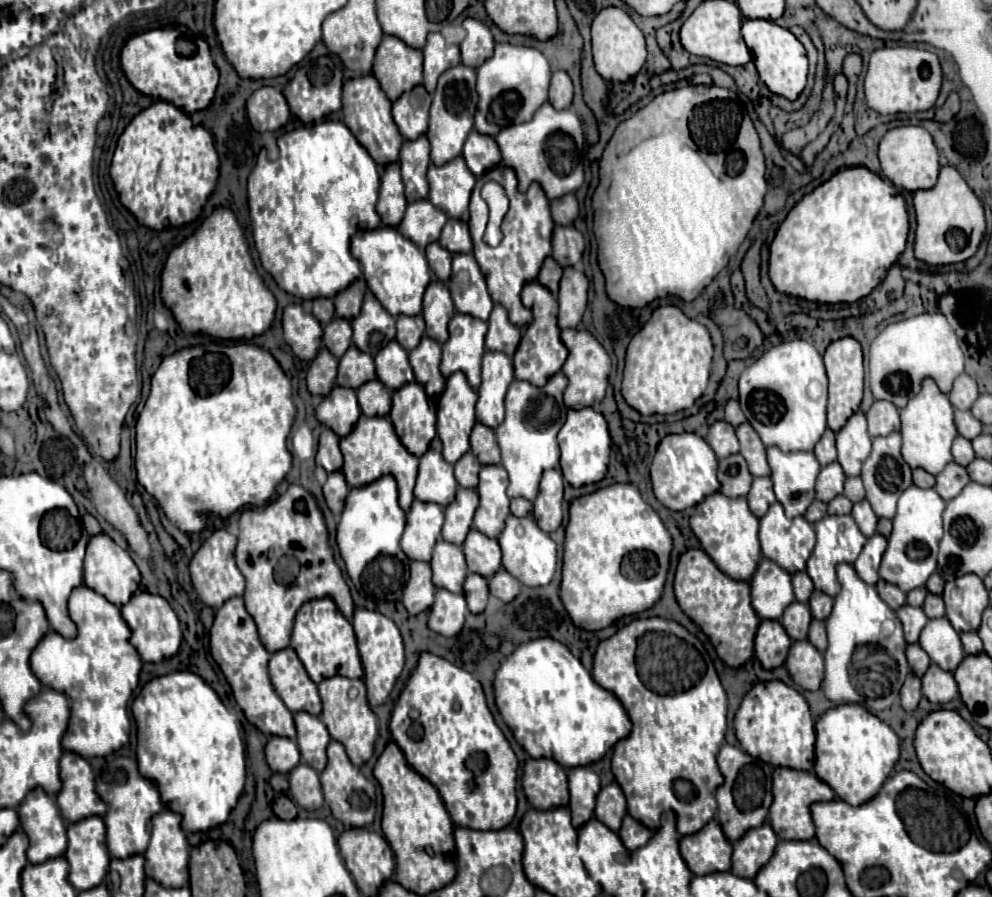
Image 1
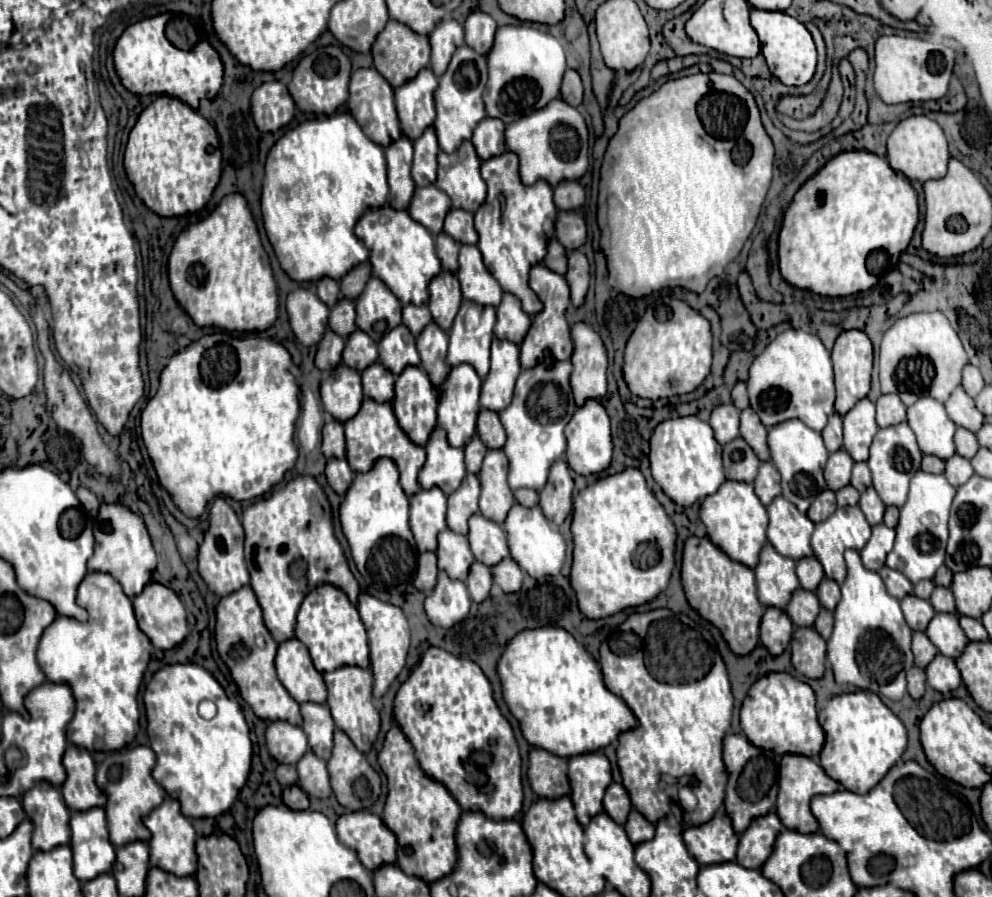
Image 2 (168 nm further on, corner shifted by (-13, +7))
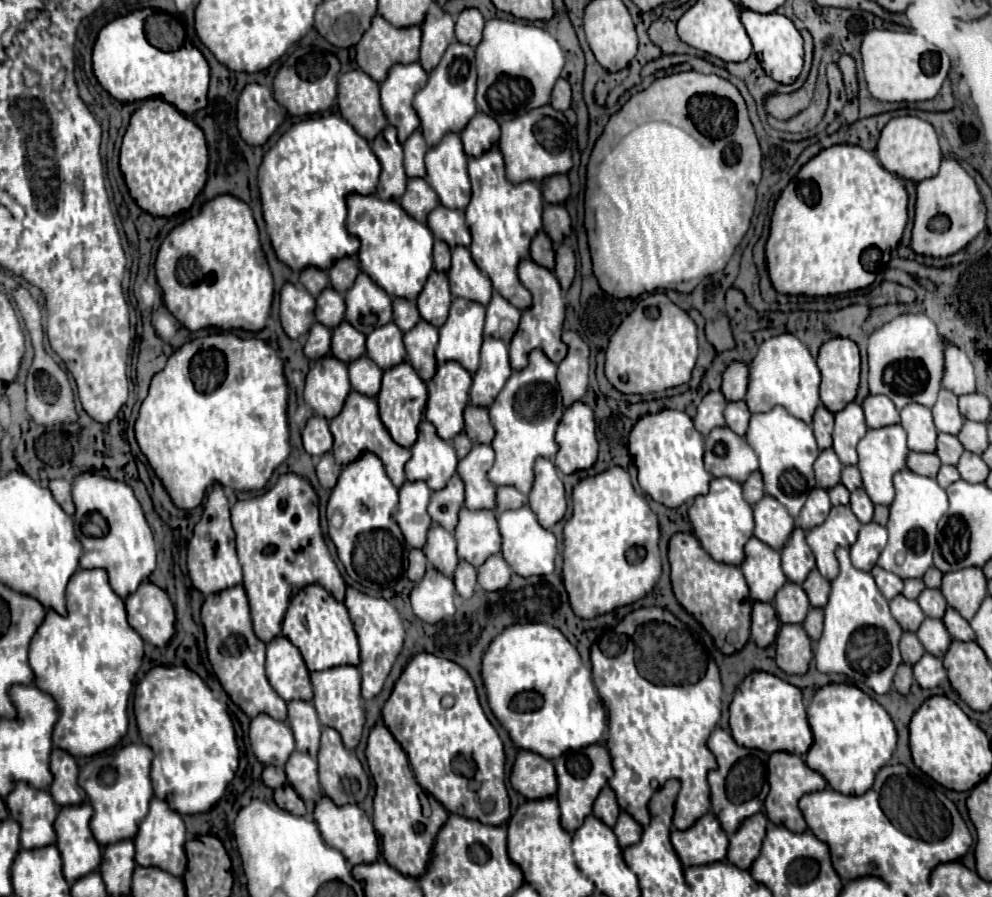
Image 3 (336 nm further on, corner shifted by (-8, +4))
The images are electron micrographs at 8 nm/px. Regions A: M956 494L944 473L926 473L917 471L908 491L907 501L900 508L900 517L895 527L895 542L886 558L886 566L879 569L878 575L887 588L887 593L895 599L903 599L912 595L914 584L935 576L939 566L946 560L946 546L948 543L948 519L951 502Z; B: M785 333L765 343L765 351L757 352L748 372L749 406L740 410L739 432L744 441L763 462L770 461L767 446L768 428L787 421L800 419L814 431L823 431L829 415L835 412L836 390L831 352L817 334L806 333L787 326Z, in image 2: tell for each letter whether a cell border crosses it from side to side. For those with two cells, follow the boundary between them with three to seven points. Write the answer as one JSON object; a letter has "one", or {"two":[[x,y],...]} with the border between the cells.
{"A":{"two":[[886,566],[899,570],[913,584]]},"B":{"two":[[750,406],[758,417],[767,428]]}}

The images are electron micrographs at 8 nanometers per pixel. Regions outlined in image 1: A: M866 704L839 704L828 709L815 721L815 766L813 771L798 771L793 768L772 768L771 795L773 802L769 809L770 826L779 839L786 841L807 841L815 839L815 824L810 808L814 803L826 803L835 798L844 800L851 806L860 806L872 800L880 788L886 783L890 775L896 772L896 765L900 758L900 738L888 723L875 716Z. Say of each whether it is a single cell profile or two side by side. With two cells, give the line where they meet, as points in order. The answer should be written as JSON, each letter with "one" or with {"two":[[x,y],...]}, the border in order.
{"A":{"two":[[813,770],[829,785],[836,797]]}}

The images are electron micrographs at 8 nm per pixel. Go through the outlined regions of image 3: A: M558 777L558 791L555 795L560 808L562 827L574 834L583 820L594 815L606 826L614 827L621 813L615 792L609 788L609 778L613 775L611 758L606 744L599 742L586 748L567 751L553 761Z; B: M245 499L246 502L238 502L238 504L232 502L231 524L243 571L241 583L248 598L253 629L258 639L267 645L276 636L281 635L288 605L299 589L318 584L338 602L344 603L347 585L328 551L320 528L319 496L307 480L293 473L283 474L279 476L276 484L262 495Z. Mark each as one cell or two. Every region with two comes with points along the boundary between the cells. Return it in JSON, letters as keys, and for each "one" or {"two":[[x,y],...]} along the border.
{"A":{"two":[[608,785],[597,794],[593,801],[593,814]]},"B":"one"}

